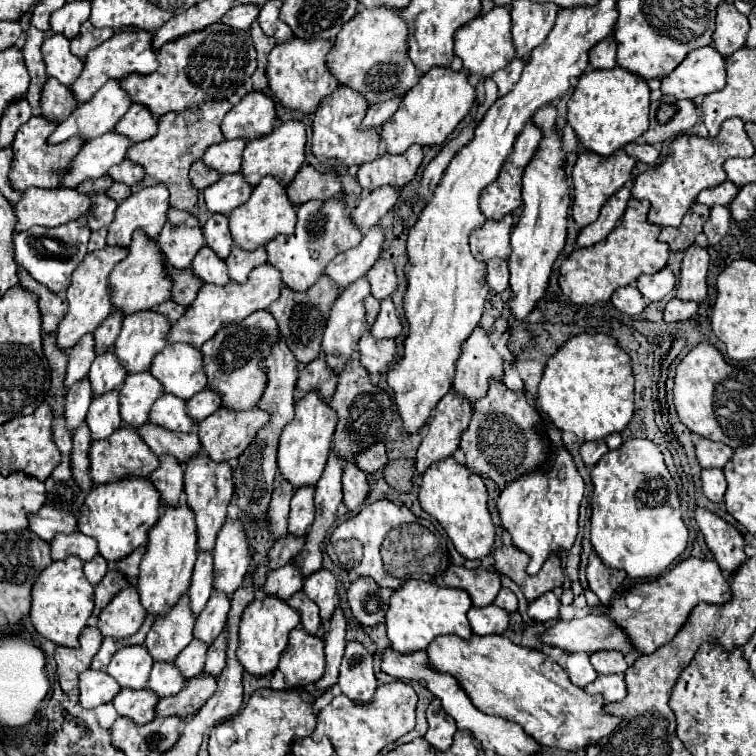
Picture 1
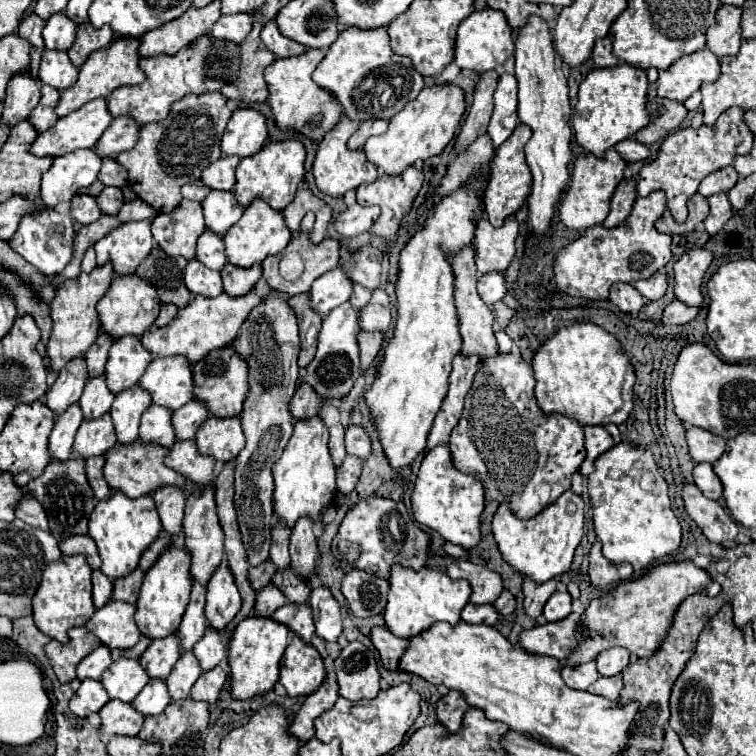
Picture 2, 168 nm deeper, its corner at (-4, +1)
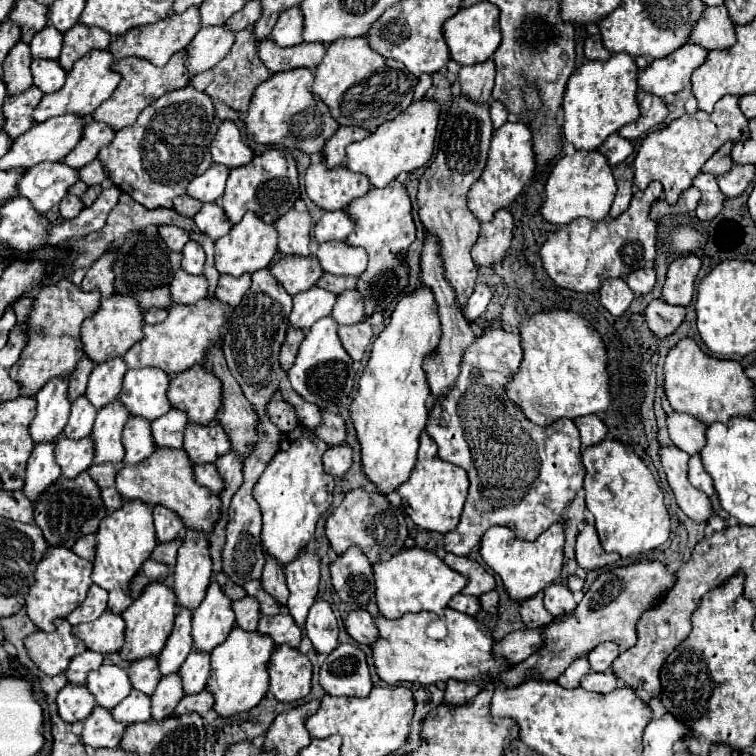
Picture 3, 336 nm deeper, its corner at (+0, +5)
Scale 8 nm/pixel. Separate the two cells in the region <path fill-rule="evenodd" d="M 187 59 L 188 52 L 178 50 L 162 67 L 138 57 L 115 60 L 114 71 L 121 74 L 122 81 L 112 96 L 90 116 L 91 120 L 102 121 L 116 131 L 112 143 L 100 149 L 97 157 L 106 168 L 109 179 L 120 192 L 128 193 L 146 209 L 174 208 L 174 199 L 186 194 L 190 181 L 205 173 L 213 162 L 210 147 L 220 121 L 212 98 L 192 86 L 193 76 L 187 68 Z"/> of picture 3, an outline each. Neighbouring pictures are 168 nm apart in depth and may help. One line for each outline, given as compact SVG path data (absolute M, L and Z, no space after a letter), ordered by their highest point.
M178 50L162 67L156 67L150 61L138 57L115 60L115 63L113 63L114 71L121 74L122 81L120 81L120 85L112 93L112 96L101 103L96 111L91 114L90 119L104 122L116 132L134 125L140 113L148 105L154 104L154 101L158 100L159 97L162 97L165 93L170 93L170 91L177 91L191 85L193 76L187 68L187 59L188 52Z
M191 85L165 93L154 104L148 105L140 113L134 125L116 132L112 143L100 149L98 159L106 168L109 179L120 192L128 193L139 205L146 209L174 208L174 199L186 194L192 179L205 173L213 162L210 147L216 136L220 121L217 118L212 98L204 91L196 91Z

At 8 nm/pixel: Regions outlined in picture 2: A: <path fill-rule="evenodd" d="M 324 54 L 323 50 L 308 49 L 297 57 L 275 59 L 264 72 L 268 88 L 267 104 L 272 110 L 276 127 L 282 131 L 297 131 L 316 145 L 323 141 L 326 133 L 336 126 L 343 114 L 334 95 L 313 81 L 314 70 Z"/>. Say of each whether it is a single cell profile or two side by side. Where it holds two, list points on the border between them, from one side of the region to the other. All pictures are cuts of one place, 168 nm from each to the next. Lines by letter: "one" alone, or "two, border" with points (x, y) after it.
A: one

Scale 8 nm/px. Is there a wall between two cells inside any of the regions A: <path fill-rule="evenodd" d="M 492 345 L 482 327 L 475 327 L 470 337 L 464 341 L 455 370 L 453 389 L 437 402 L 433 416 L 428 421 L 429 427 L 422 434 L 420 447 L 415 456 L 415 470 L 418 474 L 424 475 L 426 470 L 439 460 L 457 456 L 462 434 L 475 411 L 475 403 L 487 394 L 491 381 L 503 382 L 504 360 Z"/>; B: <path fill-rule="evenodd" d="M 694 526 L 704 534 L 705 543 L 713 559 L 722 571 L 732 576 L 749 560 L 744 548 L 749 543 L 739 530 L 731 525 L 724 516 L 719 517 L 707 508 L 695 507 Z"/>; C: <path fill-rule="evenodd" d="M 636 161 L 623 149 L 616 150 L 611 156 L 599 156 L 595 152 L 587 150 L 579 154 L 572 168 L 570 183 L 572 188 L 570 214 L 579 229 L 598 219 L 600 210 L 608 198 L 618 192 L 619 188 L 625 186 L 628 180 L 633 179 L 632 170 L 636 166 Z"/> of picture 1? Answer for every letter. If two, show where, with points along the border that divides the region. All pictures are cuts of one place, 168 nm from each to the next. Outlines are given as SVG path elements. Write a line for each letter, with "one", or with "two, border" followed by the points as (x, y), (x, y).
A: two, border (453, 389), (469, 405), (472, 411)
B: one
C: one

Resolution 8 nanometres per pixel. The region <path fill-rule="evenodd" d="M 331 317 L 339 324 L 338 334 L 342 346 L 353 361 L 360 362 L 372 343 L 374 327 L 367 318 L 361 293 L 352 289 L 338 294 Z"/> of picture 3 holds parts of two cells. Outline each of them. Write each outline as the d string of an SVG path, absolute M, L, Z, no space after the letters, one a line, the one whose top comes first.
M352 289L338 294L331 317L334 317L339 326L354 325L367 320L361 293L357 289Z
M364 320L354 325L338 326L342 346L353 361L360 362L369 344L372 343L372 321Z

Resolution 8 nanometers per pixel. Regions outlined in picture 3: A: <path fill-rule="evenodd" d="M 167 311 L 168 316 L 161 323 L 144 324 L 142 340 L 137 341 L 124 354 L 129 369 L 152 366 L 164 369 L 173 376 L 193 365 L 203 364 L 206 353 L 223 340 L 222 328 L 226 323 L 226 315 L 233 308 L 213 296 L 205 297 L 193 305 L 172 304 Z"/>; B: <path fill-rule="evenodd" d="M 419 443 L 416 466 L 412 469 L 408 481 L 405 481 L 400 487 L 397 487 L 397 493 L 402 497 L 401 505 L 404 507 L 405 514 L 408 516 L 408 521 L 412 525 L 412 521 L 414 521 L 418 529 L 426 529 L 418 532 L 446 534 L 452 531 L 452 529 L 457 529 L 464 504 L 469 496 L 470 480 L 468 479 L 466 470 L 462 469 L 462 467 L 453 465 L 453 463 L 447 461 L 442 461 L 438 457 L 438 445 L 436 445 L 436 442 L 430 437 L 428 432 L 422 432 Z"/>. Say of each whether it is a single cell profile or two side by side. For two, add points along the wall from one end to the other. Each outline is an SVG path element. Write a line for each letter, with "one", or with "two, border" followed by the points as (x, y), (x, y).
A: one
B: one

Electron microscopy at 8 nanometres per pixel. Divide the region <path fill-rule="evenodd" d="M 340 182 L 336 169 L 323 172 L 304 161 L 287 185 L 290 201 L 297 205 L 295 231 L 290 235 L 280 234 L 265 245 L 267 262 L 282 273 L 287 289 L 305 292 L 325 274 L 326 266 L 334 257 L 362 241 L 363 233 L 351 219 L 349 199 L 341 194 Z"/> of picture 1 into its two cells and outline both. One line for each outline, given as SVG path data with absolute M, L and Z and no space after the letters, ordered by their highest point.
M304 161L290 185L287 185L287 194L295 205L312 199L328 200L341 194L340 182L336 169L323 172Z
M339 194L328 200L312 199L297 205L297 224L292 234L280 234L265 245L267 262L271 266L276 266L279 273L282 273L282 282L283 285L287 286L287 289L305 292L325 274L326 266L330 264L334 257L357 246L362 238L362 231L351 219L349 199L345 195Z

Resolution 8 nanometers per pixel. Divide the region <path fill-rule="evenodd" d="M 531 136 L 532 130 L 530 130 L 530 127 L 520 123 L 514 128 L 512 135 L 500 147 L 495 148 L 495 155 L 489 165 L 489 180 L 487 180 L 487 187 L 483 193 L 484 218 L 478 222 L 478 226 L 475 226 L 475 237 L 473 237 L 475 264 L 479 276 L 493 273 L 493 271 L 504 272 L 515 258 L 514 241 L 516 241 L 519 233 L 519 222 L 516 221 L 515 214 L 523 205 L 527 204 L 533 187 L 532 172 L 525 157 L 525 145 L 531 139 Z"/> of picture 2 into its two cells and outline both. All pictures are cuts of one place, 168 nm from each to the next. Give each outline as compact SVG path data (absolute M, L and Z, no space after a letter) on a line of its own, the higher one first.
M518 124L512 135L495 148L495 155L489 165L489 180L483 193L484 217L494 227L503 225L508 216L515 216L517 211L527 204L533 187L533 177L525 157L525 145L531 139L532 130L527 125Z
M508 216L503 225L494 227L488 222L488 218L484 217L475 226L475 237L473 237L473 246L475 249L475 264L479 276L488 273L504 272L509 267L512 260L515 258L516 248L515 242L519 233L519 222L515 216Z

